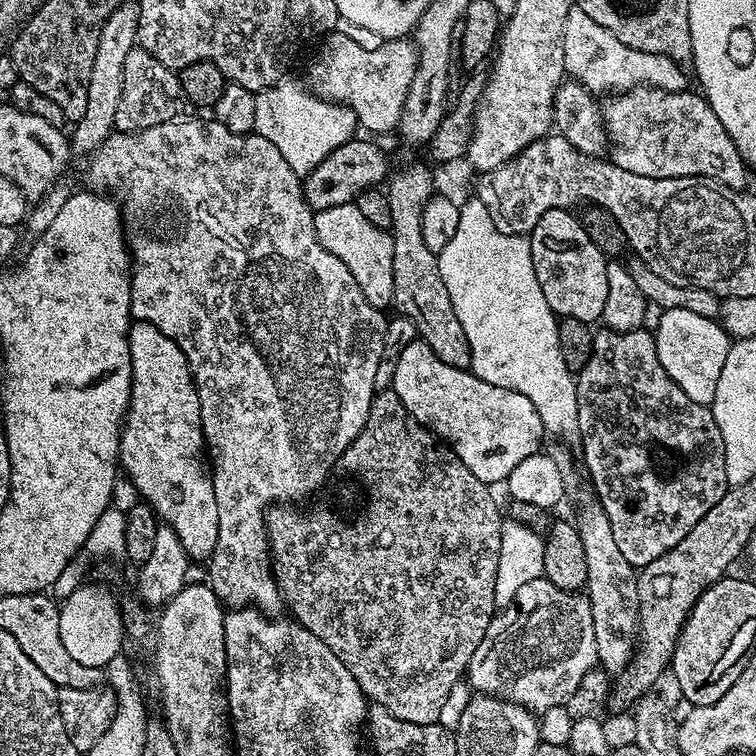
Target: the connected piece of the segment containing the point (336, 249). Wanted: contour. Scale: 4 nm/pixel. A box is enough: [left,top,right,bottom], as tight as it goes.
[314,203,394,309]

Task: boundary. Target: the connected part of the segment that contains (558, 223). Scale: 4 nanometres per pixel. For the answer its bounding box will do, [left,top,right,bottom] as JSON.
[530,208,609,326]

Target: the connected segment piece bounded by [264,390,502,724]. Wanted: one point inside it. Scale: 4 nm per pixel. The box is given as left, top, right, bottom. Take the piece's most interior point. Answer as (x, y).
(408, 538)

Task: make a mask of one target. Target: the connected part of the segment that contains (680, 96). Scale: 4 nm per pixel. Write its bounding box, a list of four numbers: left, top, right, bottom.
[603,86,749,191]

